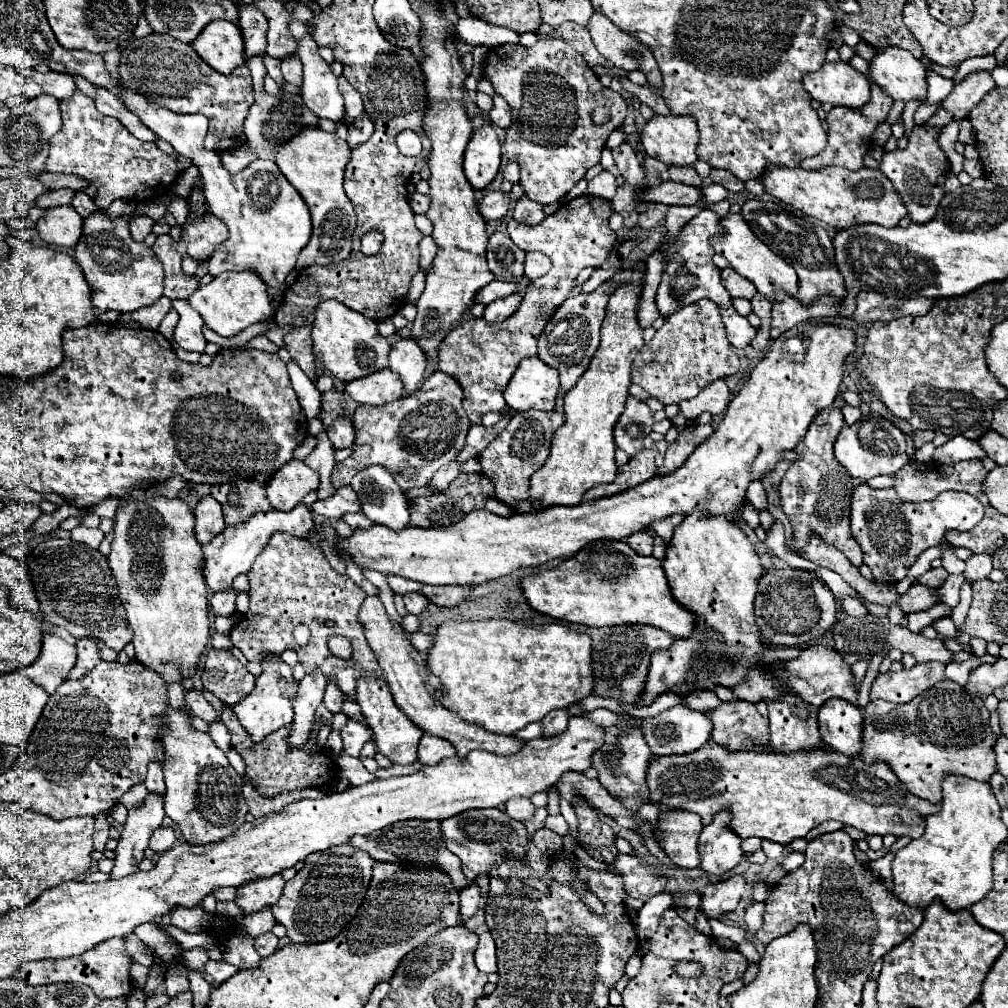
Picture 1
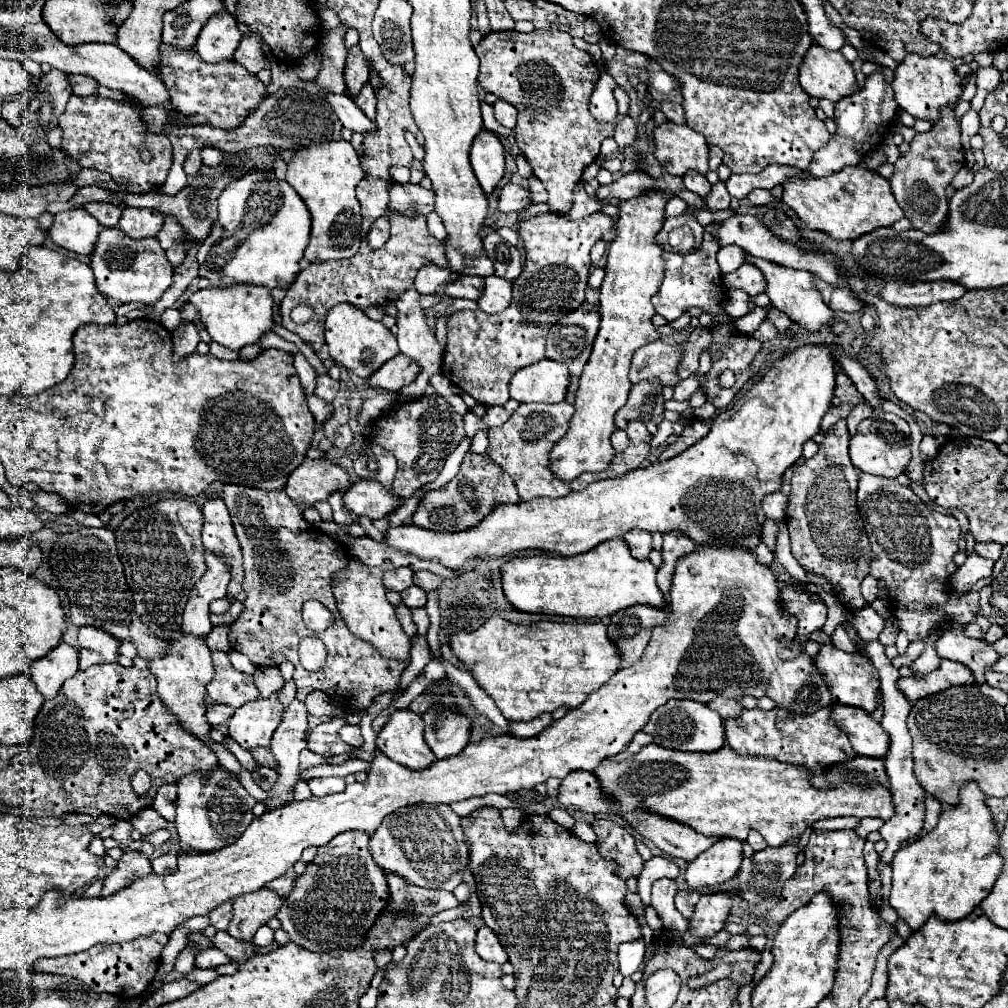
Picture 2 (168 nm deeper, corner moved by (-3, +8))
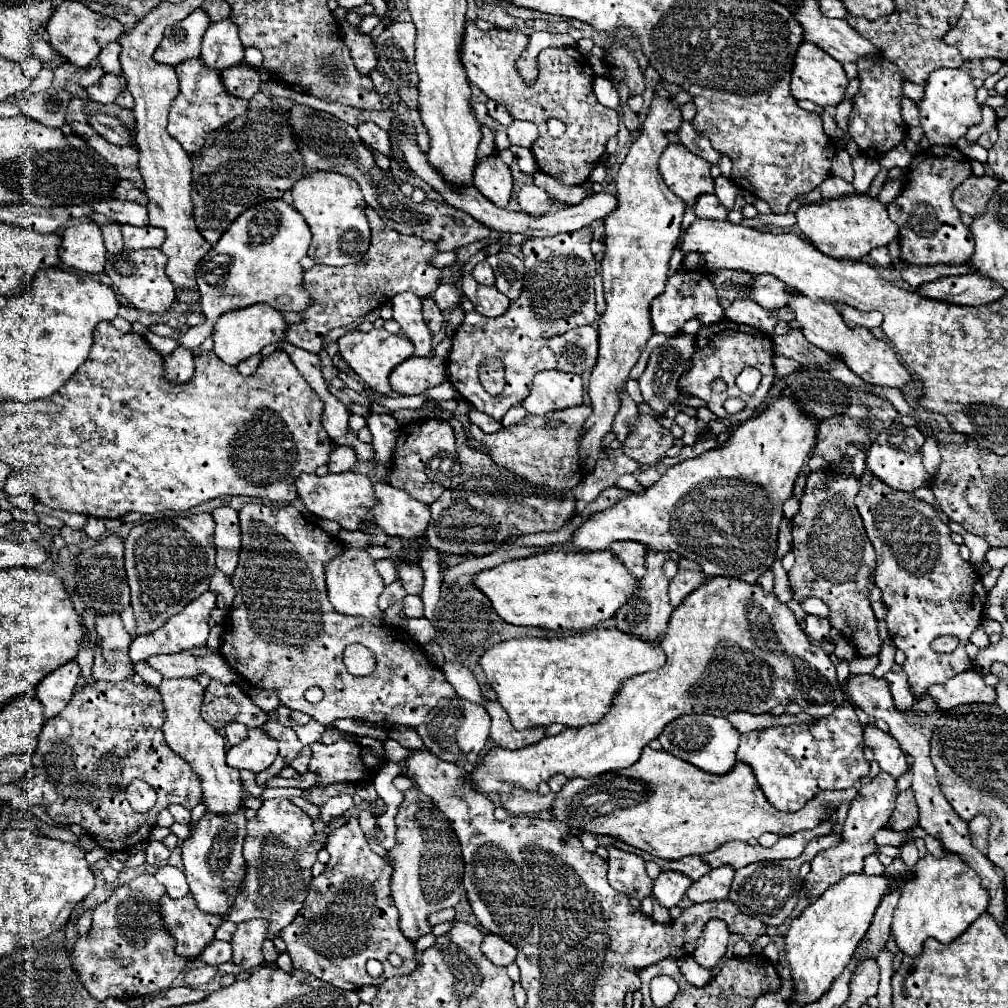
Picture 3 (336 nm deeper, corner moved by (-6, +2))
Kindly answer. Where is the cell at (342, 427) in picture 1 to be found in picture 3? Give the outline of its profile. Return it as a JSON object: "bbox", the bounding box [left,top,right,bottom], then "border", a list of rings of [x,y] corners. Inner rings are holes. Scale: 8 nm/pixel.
{"bbox":[328,447,356,473],"border":[[[336,447],[330,453],[328,471],[330,473],[346,473],[354,467],[354,463],[356,463],[356,453],[352,447]]]}

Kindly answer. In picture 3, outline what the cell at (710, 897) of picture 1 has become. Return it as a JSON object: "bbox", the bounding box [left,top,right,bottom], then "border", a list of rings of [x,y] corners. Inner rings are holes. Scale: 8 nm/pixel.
{"bbox":[692,919,730,969],"border":[[[720,919],[708,921],[698,939],[698,945],[692,953],[696,963],[704,969],[714,969],[726,955],[728,937],[730,937],[730,933],[728,933],[728,927],[724,921],[720,921]]]}

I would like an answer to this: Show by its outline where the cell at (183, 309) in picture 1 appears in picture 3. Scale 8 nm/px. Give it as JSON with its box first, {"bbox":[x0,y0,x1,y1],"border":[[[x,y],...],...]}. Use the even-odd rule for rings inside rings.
{"bbox":[164,347,194,383],"border":[[[178,347],[174,353],[170,353],[170,357],[164,357],[164,379],[168,379],[168,383],[188,383],[188,379],[192,379],[194,375],[194,357],[188,349]]]}

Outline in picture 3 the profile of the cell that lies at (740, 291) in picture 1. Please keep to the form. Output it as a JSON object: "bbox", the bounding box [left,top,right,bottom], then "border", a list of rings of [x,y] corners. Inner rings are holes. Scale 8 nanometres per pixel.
{"bbox":[752,275,796,309],"border":[[[758,275],[752,285],[754,301],[766,309],[780,309],[788,303],[788,293],[796,293],[792,287],[784,287],[780,279],[772,275]]]}

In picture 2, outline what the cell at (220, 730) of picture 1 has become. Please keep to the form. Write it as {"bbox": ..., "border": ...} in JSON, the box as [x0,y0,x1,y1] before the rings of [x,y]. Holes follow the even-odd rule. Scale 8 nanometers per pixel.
{"bbox":[223,735,257,771],"border":[[[225,735],[223,739],[225,739],[225,743],[227,743],[229,751],[231,751],[231,753],[233,753],[233,755],[239,759],[239,763],[241,763],[245,769],[249,769],[249,771],[257,769],[257,763],[255,763],[255,759],[251,757],[251,753],[249,753],[249,751],[245,751],[245,749],[241,749],[237,743],[229,741],[229,735]]]}

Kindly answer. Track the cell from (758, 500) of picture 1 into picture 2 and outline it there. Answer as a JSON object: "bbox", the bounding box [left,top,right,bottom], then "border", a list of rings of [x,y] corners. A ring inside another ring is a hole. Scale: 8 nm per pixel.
{"bbox":[761,491,787,519],"border":[[[777,491],[777,493],[771,493],[763,503],[761,503],[765,515],[769,519],[783,519],[785,517],[785,509],[787,509],[787,497]]]}

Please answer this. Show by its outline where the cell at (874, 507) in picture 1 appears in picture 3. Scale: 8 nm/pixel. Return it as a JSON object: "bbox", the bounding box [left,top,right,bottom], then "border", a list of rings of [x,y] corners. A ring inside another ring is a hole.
{"bbox":[856,469,988,697],"border":[[[866,469],[860,477],[860,491],[856,495],[856,507],[862,517],[866,535],[876,551],[876,571],[874,571],[874,583],[882,589],[882,601],[888,605],[888,631],[898,649],[906,653],[906,661],[902,669],[908,673],[910,687],[916,697],[924,697],[928,693],[928,687],[946,683],[958,673],[970,671],[970,659],[966,655],[966,643],[970,641],[972,631],[982,621],[982,609],[986,603],[988,591],[984,589],[979,575],[976,575],[974,567],[960,557],[958,545],[950,539],[948,525],[936,515],[932,505],[926,501],[916,499],[912,493],[906,491],[892,491],[892,487],[884,487],[880,479],[874,479],[874,475]],[[940,635],[954,635],[960,639],[960,645],[952,653],[936,653],[930,643]]]}

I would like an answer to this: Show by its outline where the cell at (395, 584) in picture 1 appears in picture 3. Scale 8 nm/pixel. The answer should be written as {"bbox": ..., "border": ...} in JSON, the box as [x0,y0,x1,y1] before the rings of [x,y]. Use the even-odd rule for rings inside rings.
{"bbox":[378,581,406,611],"border":[[[394,581],[392,585],[386,585],[386,589],[382,591],[382,595],[380,595],[380,599],[378,599],[380,609],[382,609],[382,611],[386,611],[392,603],[402,601],[404,597],[406,597],[406,591],[404,591],[402,583],[400,583],[400,581]]]}

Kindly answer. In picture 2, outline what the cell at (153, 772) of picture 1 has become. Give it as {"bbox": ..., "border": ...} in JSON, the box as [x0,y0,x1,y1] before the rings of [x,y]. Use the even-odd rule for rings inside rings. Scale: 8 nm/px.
{"bbox":[153,783,177,821],"border":[[[163,783],[157,793],[155,793],[155,801],[153,801],[153,809],[163,815],[167,821],[173,821],[175,817],[175,799],[177,799],[177,785],[175,783]]]}

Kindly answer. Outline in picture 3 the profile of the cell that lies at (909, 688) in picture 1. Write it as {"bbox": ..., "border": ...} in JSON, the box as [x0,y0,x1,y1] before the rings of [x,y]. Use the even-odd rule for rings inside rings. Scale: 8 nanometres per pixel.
{"bbox":[928,671,996,709],"border":[[[964,671],[952,677],[944,685],[930,687],[928,695],[940,703],[944,709],[952,709],[964,703],[994,703],[996,687],[988,687],[978,671]]]}

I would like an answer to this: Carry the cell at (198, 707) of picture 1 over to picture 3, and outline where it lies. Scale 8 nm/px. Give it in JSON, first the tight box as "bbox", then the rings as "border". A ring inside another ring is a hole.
{"bbox":[224,723,248,747],"border":[[[230,723],[226,729],[224,729],[224,737],[228,741],[228,747],[234,747],[236,743],[244,741],[244,735],[248,735],[248,729],[242,725],[242,723]]]}

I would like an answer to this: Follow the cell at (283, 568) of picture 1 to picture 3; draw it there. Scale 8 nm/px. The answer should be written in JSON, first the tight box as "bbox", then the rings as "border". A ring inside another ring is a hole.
{"bbox":[220,503,456,727],"border":[[[246,503],[238,515],[242,527],[242,551],[238,567],[230,577],[236,597],[232,601],[232,609],[226,613],[220,653],[242,679],[258,689],[276,691],[280,705],[302,711],[320,725],[352,717],[384,727],[418,727],[442,697],[456,695],[444,673],[434,663],[426,661],[420,645],[404,629],[386,623],[368,623],[368,619],[356,619],[350,615],[346,617],[332,607],[326,593],[324,565],[344,551],[344,545],[336,535],[328,535],[312,521],[306,521],[292,503],[282,503],[278,509],[264,503]],[[352,643],[360,643],[374,653],[376,667],[370,675],[354,677],[346,671],[342,653]],[[314,685],[324,691],[324,699],[318,705],[310,705],[304,697],[306,689]]]}

